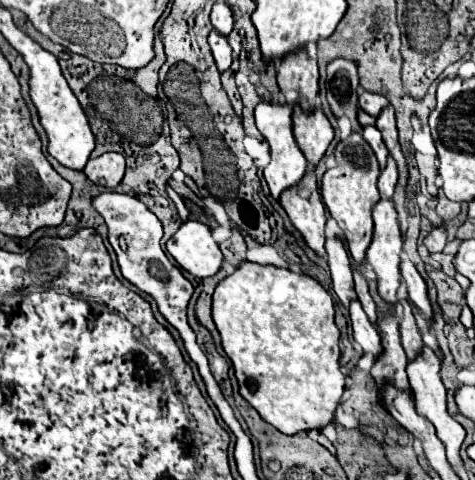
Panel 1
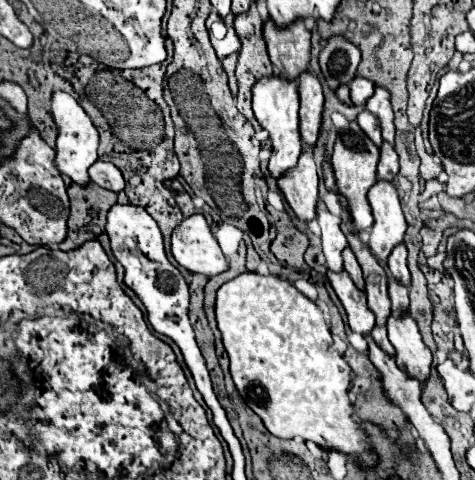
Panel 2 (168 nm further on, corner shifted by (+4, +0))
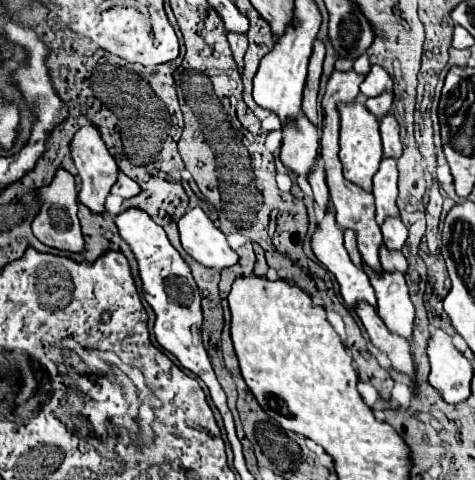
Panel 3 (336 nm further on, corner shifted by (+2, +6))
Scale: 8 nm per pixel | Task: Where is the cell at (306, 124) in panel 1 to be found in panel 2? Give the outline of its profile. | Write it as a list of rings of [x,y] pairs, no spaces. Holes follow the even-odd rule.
[[[310,70],[302,72],[298,78],[298,90],[300,90],[300,134],[302,140],[310,146],[318,140],[318,130],[322,122],[322,86],[316,74]]]

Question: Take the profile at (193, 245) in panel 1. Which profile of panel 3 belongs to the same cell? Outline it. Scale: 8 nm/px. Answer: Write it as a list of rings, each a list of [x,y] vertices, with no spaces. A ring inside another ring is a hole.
[[[202,208],[188,210],[178,220],[182,248],[202,266],[228,268],[238,262],[238,254],[228,246],[226,236],[214,226]]]

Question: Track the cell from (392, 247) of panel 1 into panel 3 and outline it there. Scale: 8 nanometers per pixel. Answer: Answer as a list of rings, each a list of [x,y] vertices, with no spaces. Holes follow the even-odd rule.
[[[384,158],[380,162],[378,172],[374,174],[374,198],[376,198],[376,222],[382,224],[382,220],[390,216],[398,216],[398,170],[396,170],[396,160]]]

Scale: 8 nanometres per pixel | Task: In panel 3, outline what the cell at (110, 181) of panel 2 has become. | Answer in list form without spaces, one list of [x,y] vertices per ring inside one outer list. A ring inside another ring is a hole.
[[[120,170],[118,172],[118,182],[114,182],[114,186],[112,186],[112,194],[118,194],[122,198],[132,198],[138,192],[140,192],[140,186]]]

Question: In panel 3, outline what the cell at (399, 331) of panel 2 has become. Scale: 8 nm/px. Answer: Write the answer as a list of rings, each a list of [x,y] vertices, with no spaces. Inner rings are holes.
[[[364,266],[378,298],[378,314],[386,328],[406,340],[412,338],[414,328],[414,306],[410,302],[406,280],[400,272],[384,272],[382,276],[370,274]]]

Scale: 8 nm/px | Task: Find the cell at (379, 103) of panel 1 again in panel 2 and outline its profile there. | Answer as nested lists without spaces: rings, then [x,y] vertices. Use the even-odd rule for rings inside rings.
[[[356,76],[350,82],[350,98],[352,98],[352,104],[364,106],[364,100],[368,100],[368,96],[372,96],[372,92],[374,92],[374,84],[370,80],[366,80],[366,78]]]

